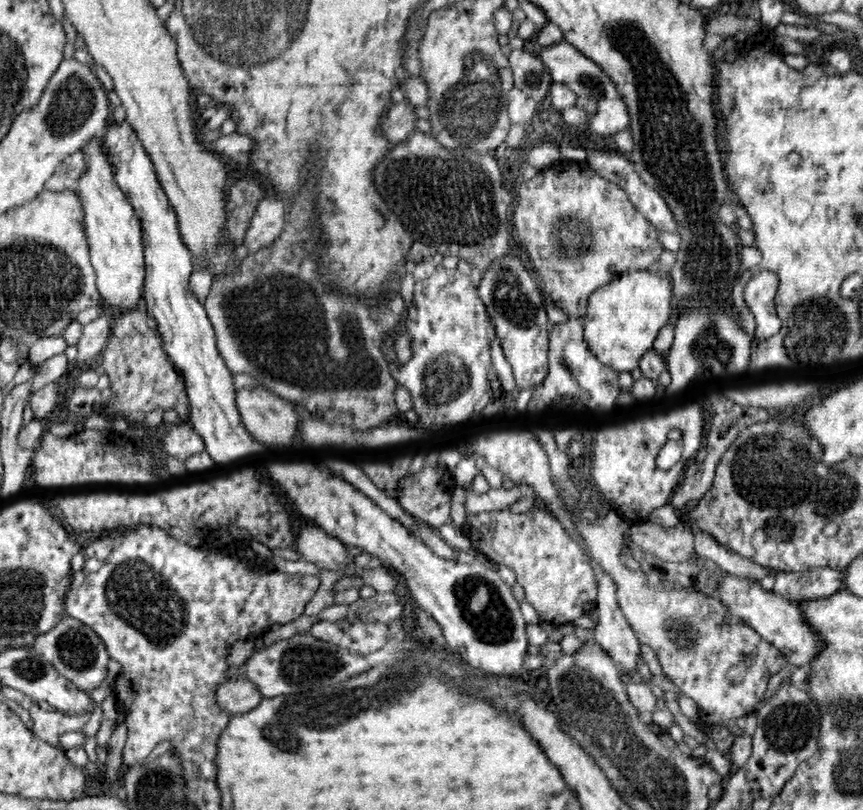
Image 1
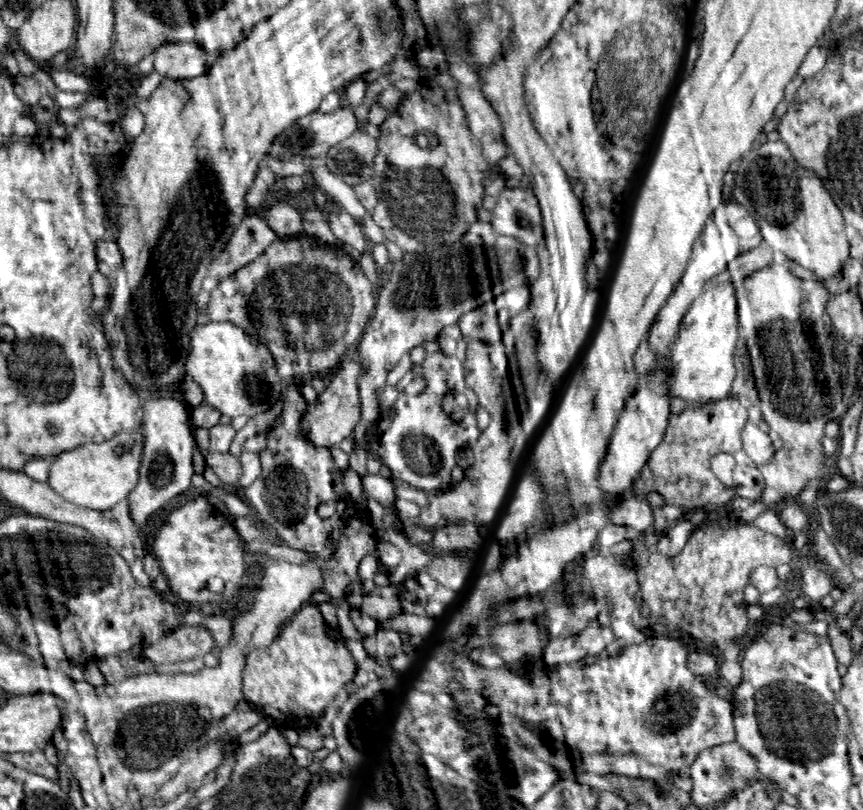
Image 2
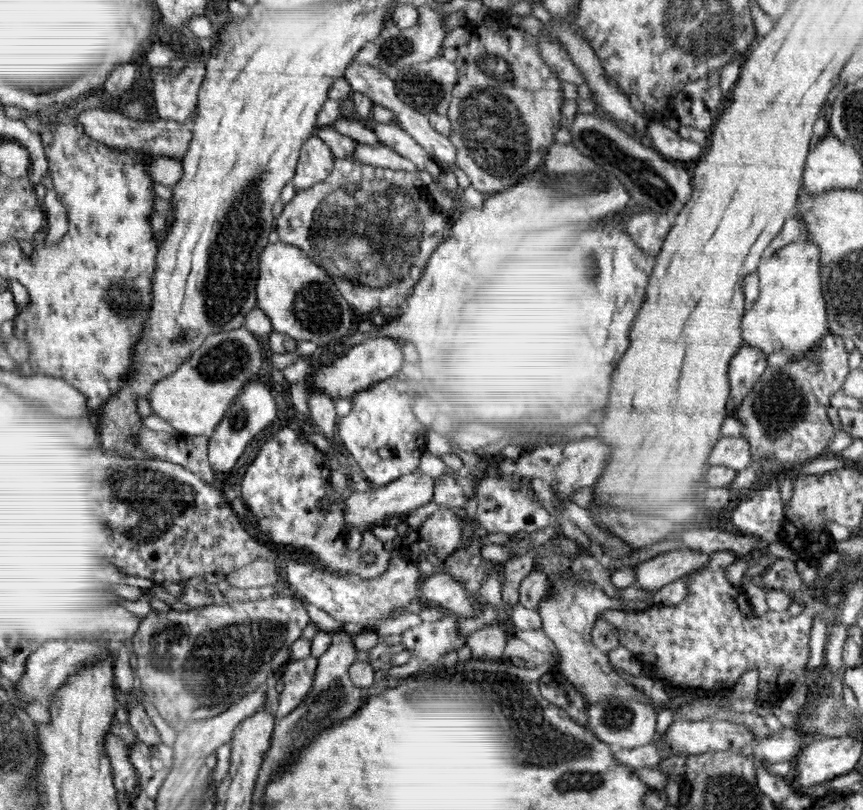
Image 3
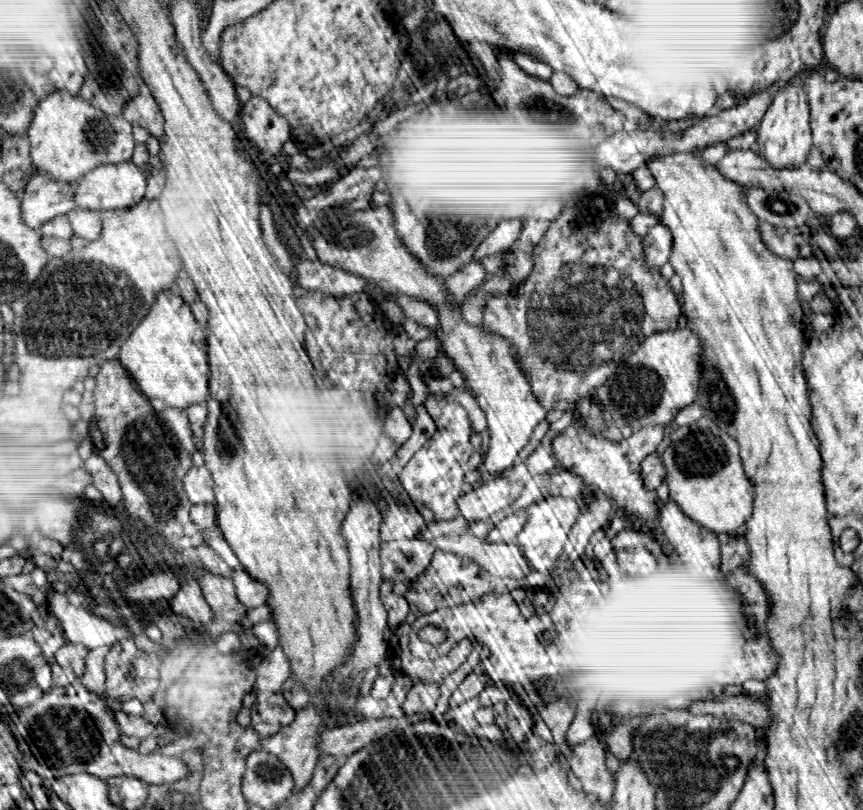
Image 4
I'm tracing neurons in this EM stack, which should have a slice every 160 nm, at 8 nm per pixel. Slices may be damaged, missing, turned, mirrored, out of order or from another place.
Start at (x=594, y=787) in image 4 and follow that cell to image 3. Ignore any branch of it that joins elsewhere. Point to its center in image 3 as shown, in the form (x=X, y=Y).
(x=299, y=675)

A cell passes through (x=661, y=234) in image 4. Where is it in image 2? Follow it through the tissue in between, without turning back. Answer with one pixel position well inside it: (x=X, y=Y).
(x=254, y=235)

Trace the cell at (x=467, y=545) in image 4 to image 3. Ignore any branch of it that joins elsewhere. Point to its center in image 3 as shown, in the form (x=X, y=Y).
(x=365, y=510)

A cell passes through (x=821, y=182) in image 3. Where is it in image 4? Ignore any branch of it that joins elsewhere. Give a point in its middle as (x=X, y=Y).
(x=109, y=186)

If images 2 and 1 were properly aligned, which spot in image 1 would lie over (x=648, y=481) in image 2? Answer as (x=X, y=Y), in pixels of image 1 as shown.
(x=176, y=408)

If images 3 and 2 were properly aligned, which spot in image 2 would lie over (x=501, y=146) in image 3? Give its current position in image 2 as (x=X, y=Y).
(x=444, y=227)

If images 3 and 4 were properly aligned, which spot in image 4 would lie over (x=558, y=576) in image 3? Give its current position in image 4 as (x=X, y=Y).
(x=357, y=633)

